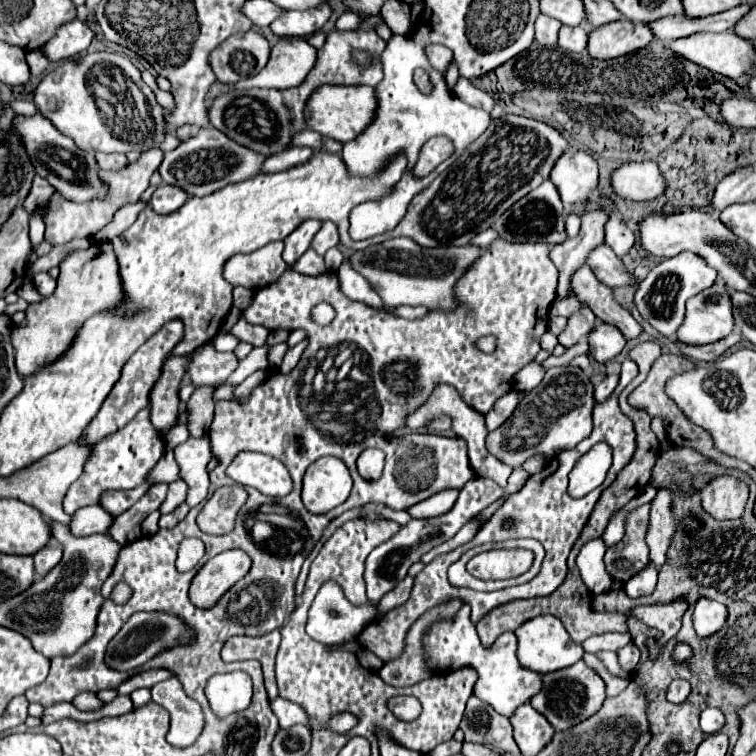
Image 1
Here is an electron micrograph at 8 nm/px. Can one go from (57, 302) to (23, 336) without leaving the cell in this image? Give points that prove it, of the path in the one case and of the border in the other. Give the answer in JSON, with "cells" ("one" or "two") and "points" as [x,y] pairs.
{"cells":"one","points":[[35,331]]}

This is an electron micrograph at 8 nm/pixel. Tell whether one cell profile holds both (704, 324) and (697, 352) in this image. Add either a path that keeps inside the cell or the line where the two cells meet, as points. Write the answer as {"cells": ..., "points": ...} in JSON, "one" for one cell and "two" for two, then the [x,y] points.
{"cells":"two","points":[[676,341],[689,346],[704,346],[726,338],[735,330]]}

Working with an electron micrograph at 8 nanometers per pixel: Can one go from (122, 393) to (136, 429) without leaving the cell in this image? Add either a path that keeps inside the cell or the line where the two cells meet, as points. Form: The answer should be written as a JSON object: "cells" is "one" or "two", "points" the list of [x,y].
{"cells":"two","points":[[92,447],[95,447],[95,444],[101,442],[103,438],[124,428],[137,415],[137,412],[148,407]]}

